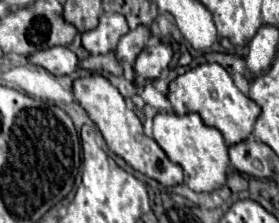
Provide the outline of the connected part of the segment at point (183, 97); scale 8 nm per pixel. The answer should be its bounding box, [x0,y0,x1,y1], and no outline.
[168,64,260,144]

